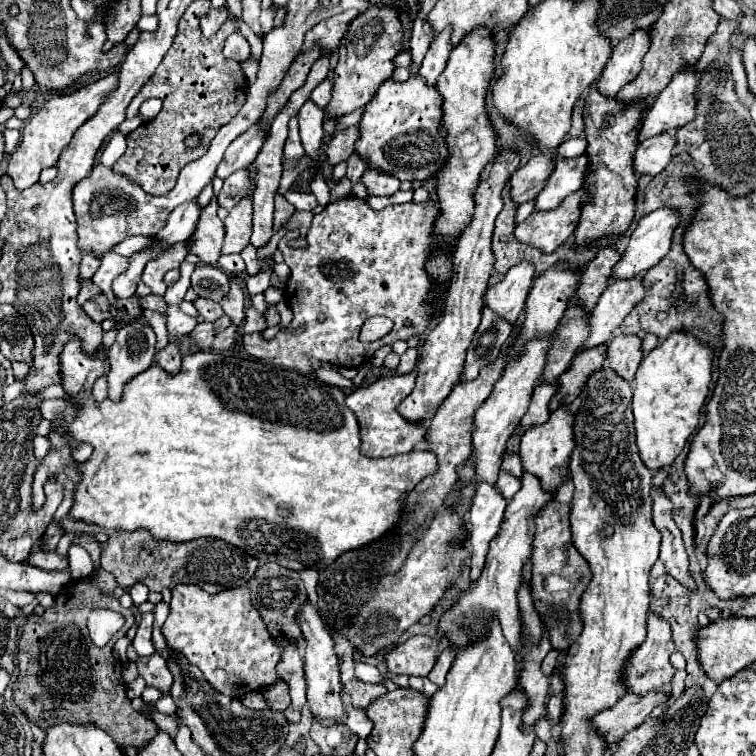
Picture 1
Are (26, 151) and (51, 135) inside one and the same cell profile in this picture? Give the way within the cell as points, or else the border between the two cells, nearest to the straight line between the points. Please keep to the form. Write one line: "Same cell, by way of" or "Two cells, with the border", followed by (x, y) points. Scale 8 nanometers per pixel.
Same cell, by way of (39, 140)

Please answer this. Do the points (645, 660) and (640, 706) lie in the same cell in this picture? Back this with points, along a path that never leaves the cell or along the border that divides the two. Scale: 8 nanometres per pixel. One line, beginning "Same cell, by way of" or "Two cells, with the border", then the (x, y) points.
Two cells, with the border (627, 692), (641, 696), (649, 694), (651, 690), (656, 690), (663, 694), (670, 693)

